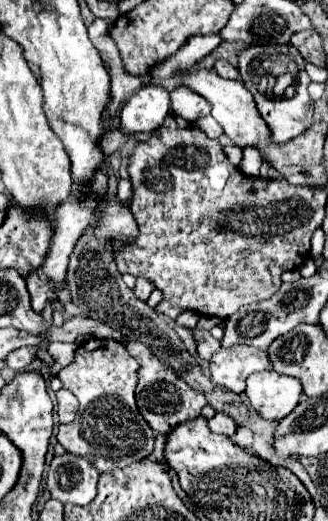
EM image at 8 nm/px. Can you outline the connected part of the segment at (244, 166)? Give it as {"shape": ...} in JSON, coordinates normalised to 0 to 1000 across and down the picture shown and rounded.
{"shape":[[[756,282],[741,288],[741,303],[729,324],[756,340],[787,340],[799,317],[793,294],[777,282]]]}

